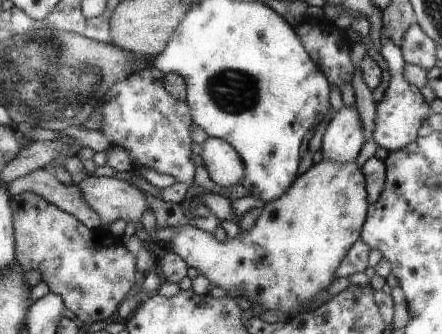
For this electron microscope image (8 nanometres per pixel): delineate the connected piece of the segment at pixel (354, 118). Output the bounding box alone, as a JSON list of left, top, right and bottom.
[321,106,366,162]

